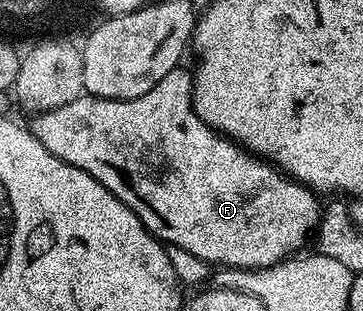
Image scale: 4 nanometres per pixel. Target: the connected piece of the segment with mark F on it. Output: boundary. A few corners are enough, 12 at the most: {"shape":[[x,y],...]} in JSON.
{"shape":[[178,65],[28,129],[156,239],[258,271],[318,192],[207,126]]}

